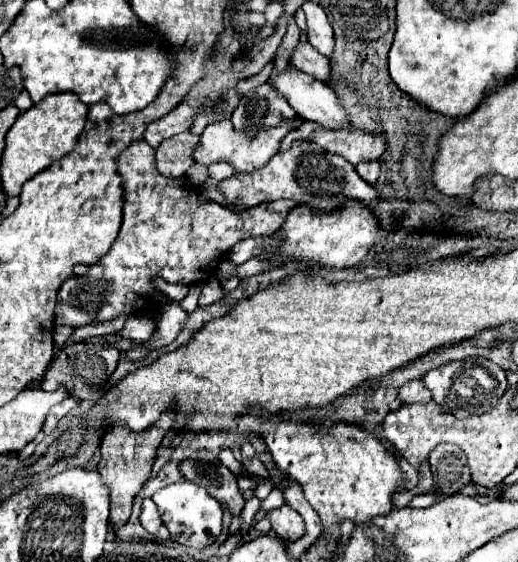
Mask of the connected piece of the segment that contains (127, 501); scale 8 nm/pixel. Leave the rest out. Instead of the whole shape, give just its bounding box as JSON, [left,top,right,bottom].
[96,411,174,529]

